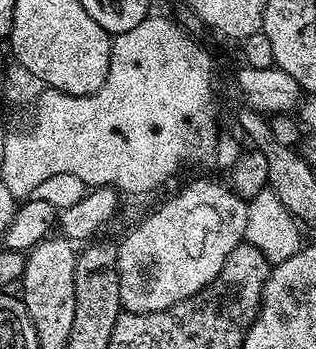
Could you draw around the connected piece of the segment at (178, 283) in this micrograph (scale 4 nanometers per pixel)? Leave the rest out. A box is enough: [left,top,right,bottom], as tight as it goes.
[117,179,248,315]

